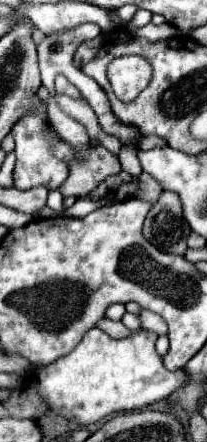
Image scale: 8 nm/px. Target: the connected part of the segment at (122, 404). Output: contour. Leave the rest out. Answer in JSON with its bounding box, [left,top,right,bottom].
[33,327,189,425]

